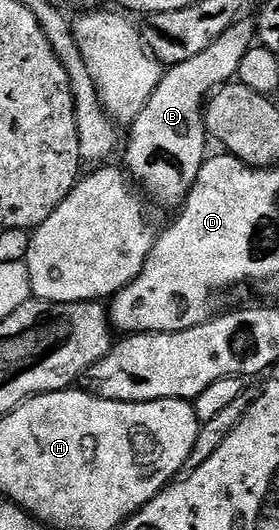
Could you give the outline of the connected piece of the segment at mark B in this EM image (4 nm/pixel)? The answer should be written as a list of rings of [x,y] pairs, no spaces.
[[[239,19],[232,27],[228,27],[228,31],[224,31],[224,35],[220,35],[220,39],[212,43],[212,47],[204,47],[200,55],[192,59],[184,59],[184,63],[179,65],[169,66],[163,72],[156,91],[152,91],[148,103],[144,103],[144,111],[140,111],[140,115],[136,115],[136,119],[128,127],[130,138],[126,141],[127,166],[125,165],[125,168],[136,182],[137,188],[149,200],[151,197],[162,209],[174,211],[185,205],[186,197],[196,183],[196,175],[200,175],[200,167],[208,156],[208,150],[206,150],[208,134],[202,118],[204,106],[210,94],[218,86],[233,82],[239,76],[244,55],[256,45],[255,22],[246,20]]]

